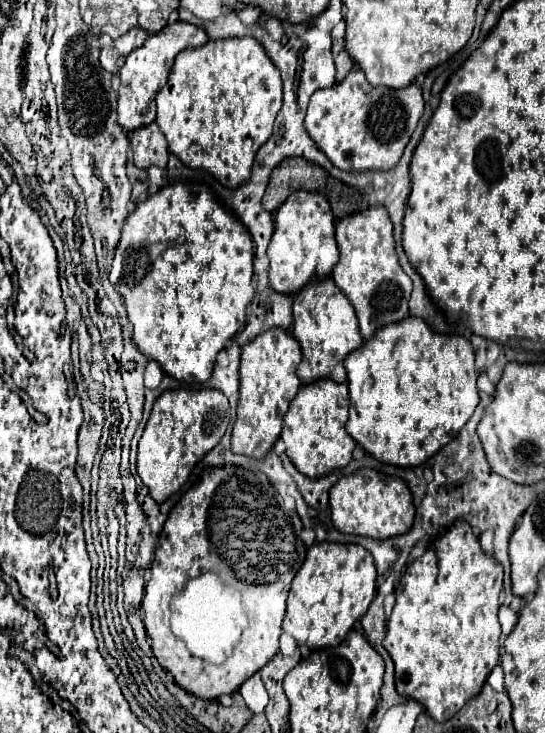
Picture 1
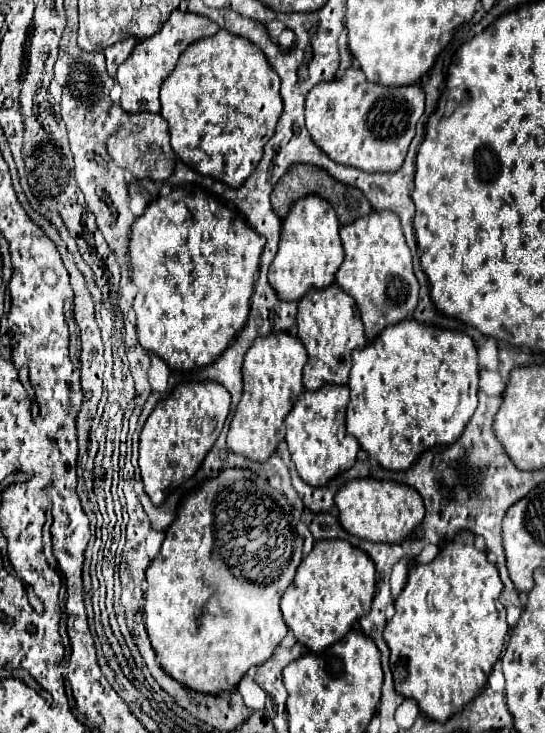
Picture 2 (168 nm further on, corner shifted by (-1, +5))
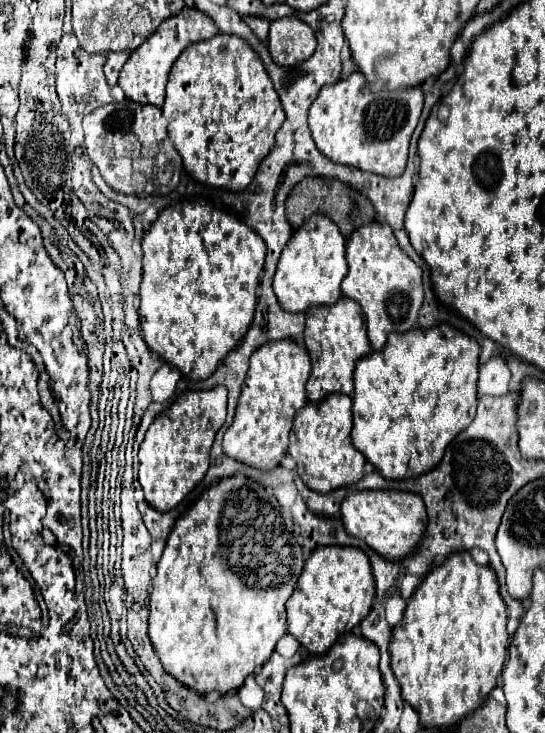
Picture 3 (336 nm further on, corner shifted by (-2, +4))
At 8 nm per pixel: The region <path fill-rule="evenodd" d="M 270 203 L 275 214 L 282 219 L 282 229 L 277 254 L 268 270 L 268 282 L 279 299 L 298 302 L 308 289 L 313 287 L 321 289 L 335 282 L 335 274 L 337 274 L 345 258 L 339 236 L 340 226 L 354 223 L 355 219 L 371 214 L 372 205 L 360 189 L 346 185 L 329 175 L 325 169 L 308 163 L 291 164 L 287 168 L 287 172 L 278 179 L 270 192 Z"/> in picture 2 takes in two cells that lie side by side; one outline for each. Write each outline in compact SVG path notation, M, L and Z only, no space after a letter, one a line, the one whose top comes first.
M308 163L295 164L287 168L287 172L278 179L278 182L270 192L270 203L275 214L280 219L286 218L289 214L290 207L294 202L298 202L300 198L306 198L309 195L319 195L319 198L326 199L331 203L333 209L336 211L336 217L340 226L345 226L349 223L354 223L355 219L363 218L364 215L371 214L372 205L364 193L360 189L351 185L346 185L338 179L329 175L325 169L310 165Z
M311 194L306 198L298 199L298 202L294 202L287 217L282 219L277 254L268 270L268 282L279 296L279 299L298 302L307 293L308 289L313 287L321 289L335 282L335 274L337 274L345 258L339 230L340 223L336 217L336 211L326 199Z

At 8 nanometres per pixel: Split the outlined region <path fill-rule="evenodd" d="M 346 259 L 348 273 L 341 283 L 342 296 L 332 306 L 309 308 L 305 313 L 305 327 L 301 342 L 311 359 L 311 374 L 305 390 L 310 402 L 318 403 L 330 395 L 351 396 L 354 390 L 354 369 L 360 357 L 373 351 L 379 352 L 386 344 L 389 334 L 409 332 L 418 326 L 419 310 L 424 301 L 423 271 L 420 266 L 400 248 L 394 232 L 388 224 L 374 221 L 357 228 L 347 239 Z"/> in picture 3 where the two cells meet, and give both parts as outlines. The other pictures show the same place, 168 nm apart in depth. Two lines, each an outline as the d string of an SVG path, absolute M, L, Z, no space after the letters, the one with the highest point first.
M378 221L357 228L351 234L347 239L346 259L348 273L341 283L342 296L362 307L372 351L379 352L389 334L409 332L418 326L419 310L424 301L423 271L400 248L392 228Z
M341 296L332 306L309 308L305 315L301 342L311 359L311 374L305 385L308 400L318 403L334 394L351 396L356 361L373 352L362 307L358 302Z

